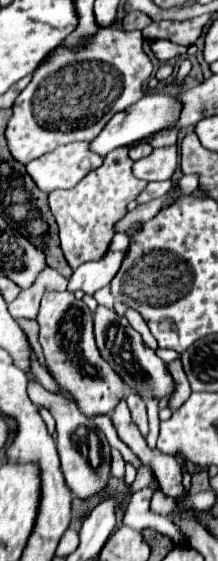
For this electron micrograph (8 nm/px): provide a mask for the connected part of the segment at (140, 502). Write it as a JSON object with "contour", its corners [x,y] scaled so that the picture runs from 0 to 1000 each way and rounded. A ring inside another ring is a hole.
{"contour":[[[679,868],[606,879],[564,911],[564,936],[592,936],[601,943],[628,943],[628,947],[665,941],[720,943],[729,950],[784,957],[803,971],[867,971],[867,961],[821,939],[784,939],[775,925],[688,913],[683,895],[697,882],[702,875]]]}

